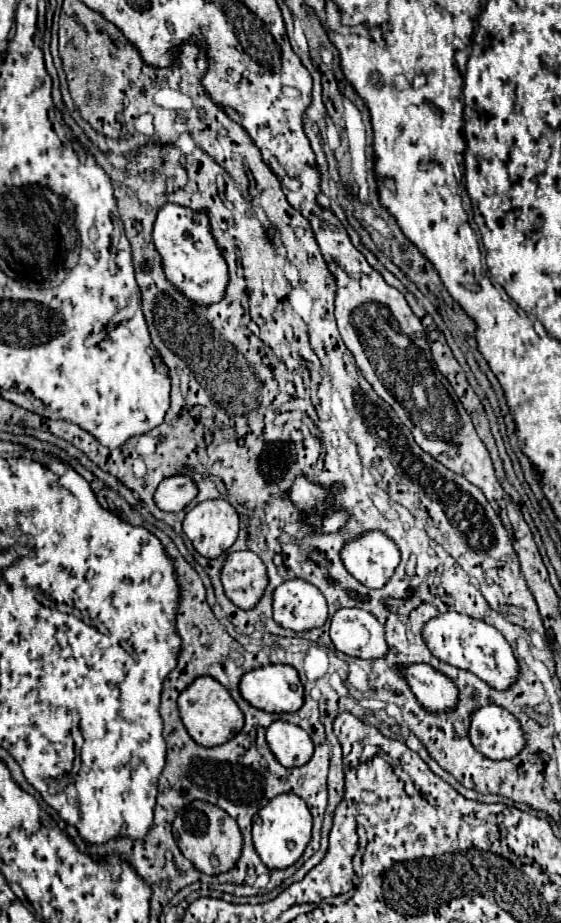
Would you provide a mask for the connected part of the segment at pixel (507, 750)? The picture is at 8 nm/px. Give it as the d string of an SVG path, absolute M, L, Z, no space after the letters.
M497 706L479 708L473 714L469 736L473 746L491 760L513 758L525 746L525 736L517 718Z

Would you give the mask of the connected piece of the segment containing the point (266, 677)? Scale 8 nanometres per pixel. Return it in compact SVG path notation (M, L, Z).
M261 666L251 672L245 672L239 684L241 696L255 708L265 712L297 712L303 706L303 684L297 676L297 670L293 666Z

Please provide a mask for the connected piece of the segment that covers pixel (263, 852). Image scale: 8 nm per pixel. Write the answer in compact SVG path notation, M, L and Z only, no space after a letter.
M279 794L271 798L253 816L253 846L269 870L281 870L295 864L311 840L311 812L307 804L295 794Z

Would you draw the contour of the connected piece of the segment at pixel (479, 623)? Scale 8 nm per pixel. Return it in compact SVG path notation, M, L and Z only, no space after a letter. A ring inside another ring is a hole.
M445 612L431 618L429 624L423 626L423 640L431 648L431 654L441 662L469 670L497 690L509 688L517 678L519 668L511 646L497 628L489 626L483 620L475 620L459 612Z

